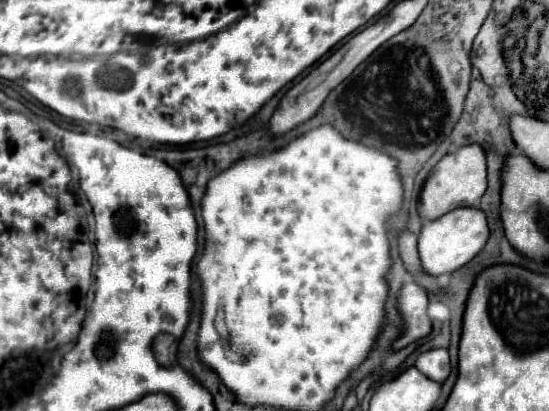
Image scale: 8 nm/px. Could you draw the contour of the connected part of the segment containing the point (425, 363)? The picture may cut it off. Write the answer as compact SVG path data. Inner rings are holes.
M437 348L437 350L429 350L423 352L415 366L431 380L435 382L445 382L447 376L451 374L451 364L449 364L449 352L445 348Z

